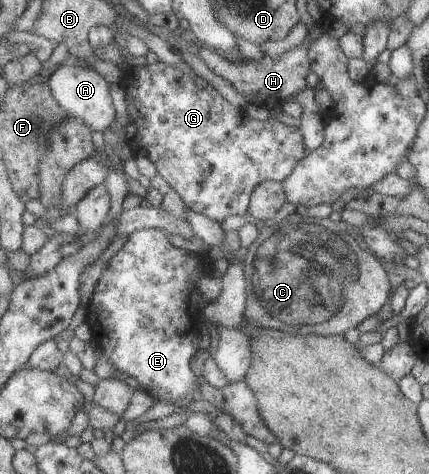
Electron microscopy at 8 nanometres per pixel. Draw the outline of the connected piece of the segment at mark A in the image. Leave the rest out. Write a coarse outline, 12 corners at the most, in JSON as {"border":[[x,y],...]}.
{"border":[[65,62],[45,76],[53,96],[94,132],[117,115],[110,83]]}

